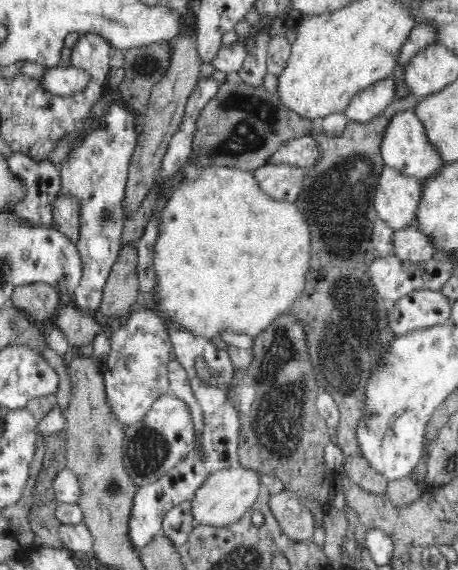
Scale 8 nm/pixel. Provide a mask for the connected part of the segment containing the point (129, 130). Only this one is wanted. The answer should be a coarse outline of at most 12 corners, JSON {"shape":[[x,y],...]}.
{"shape":[[116,96],[103,128],[60,165],[83,201],[82,275],[69,297],[100,310],[118,260],[118,204],[136,141]]}

